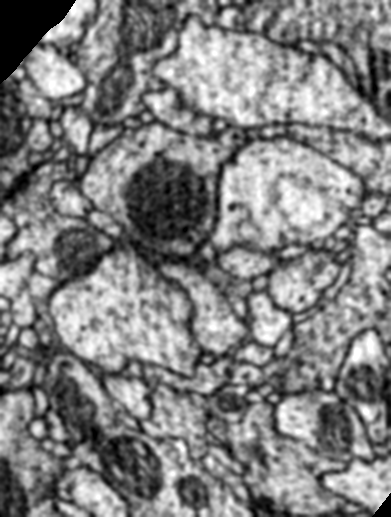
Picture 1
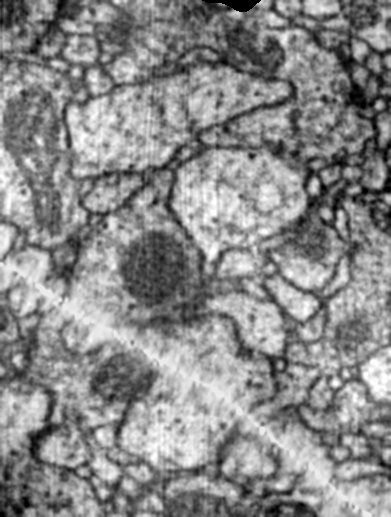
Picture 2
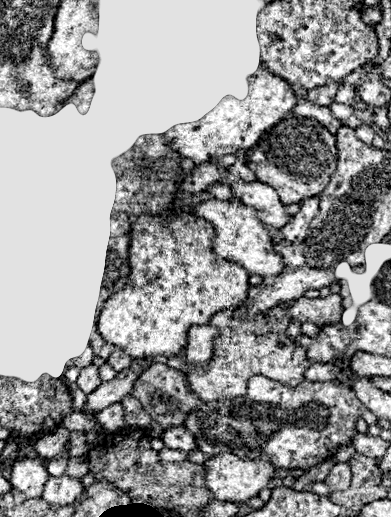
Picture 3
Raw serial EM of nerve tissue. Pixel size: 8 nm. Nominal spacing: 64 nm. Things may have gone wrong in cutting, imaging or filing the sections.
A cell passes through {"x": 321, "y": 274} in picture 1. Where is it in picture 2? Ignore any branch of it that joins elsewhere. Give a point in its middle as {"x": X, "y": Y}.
{"x": 312, "y": 251}

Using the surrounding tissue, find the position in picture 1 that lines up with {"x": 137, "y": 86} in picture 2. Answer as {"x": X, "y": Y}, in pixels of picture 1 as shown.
{"x": 263, "y": 41}

